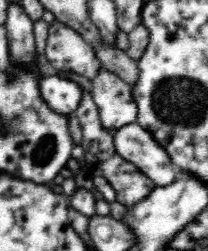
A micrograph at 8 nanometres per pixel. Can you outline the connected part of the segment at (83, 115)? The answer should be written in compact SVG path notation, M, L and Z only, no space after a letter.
M87 91L83 92L80 106L72 113L72 116L78 118L82 127L84 138L81 147L84 149L84 155L86 156L86 167L84 170L89 176L106 179L116 192L115 202L120 203L127 210L134 208L138 202L146 200L158 186L151 179L148 179L148 176L144 175L144 172L140 171L138 166L131 164L118 155L113 145L113 136L110 136L107 130L103 128L97 106L90 93Z

